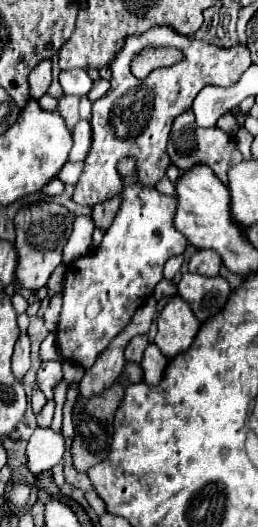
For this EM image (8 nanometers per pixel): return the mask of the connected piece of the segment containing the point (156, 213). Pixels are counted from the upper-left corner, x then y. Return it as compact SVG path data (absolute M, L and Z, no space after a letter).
M123 157L117 163L117 173L123 181L121 191L121 209L117 211L115 221L105 231L105 237L97 249L91 249L87 255L75 259L65 273L63 285L63 309L57 325L57 345L65 359L75 361L89 369L97 355L109 345L109 341L131 321L133 313L147 301L155 285L163 279L163 265L169 257L181 255L187 247L185 237L173 227L173 207L175 197L157 193L155 187L147 187L137 181L137 161L133 157Z

